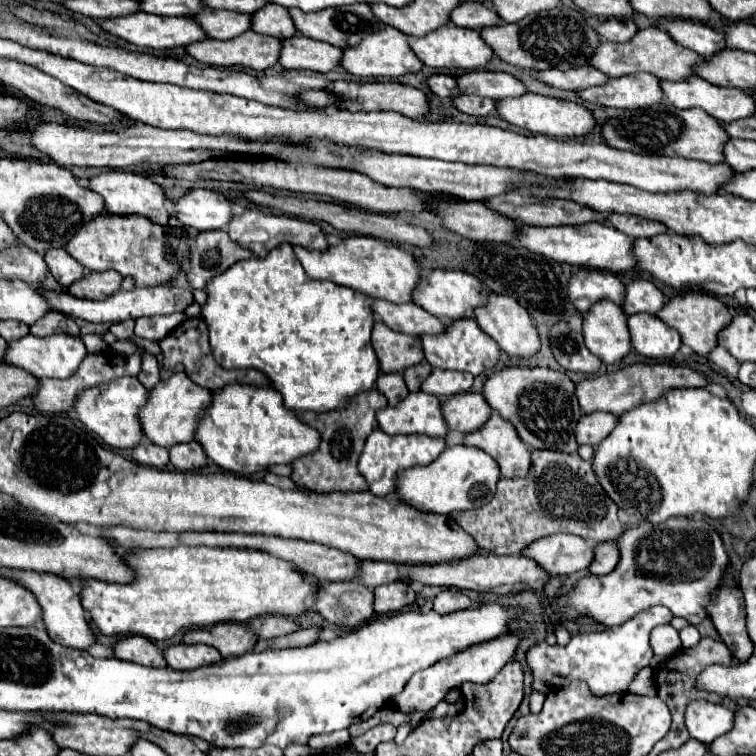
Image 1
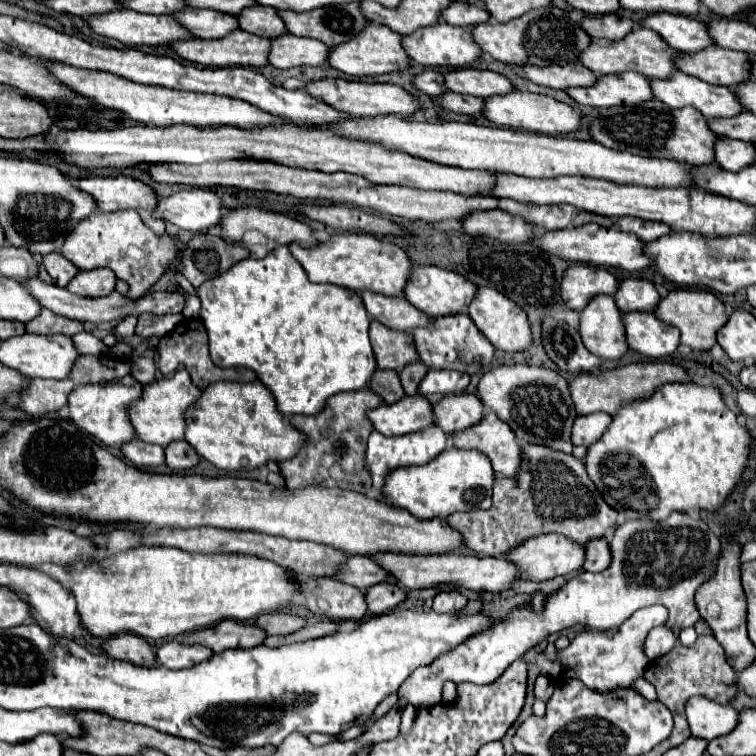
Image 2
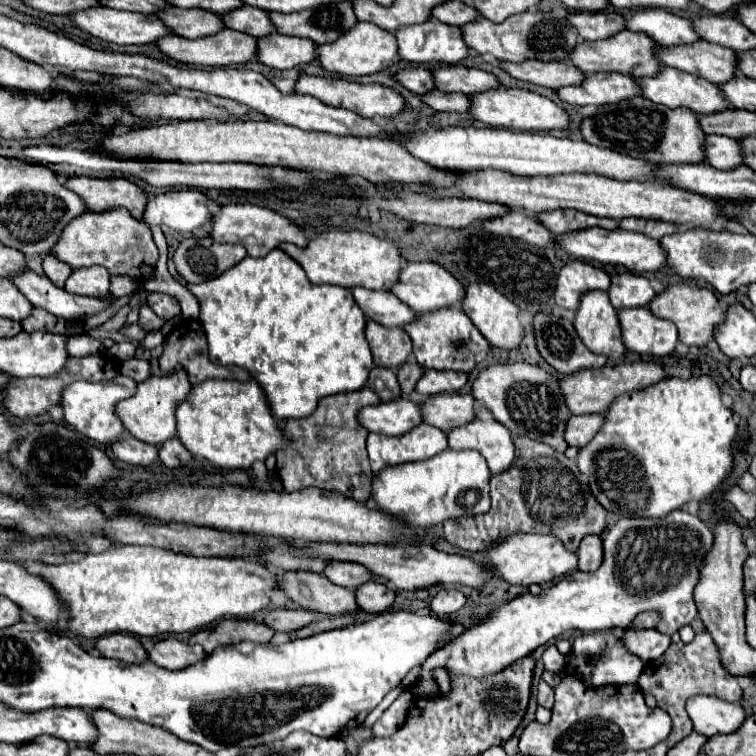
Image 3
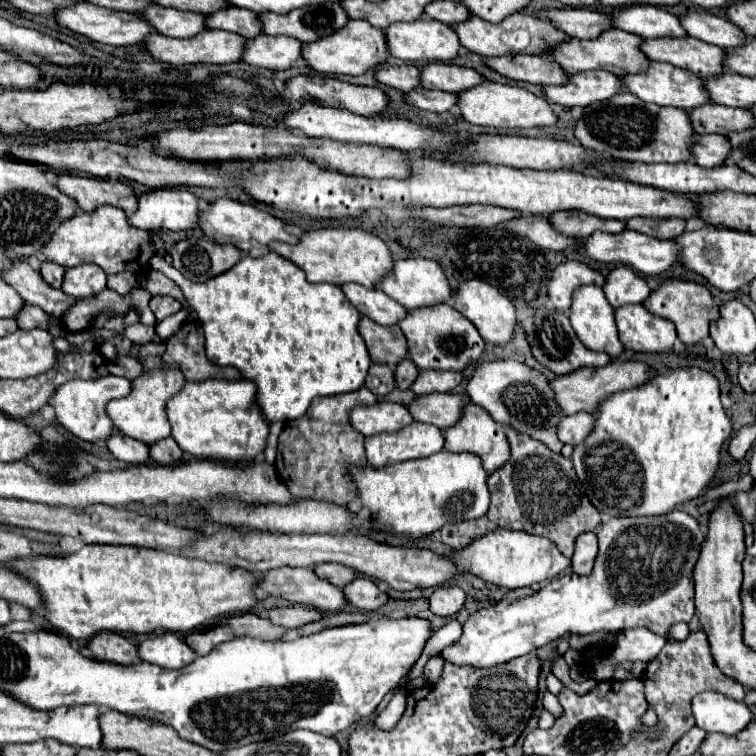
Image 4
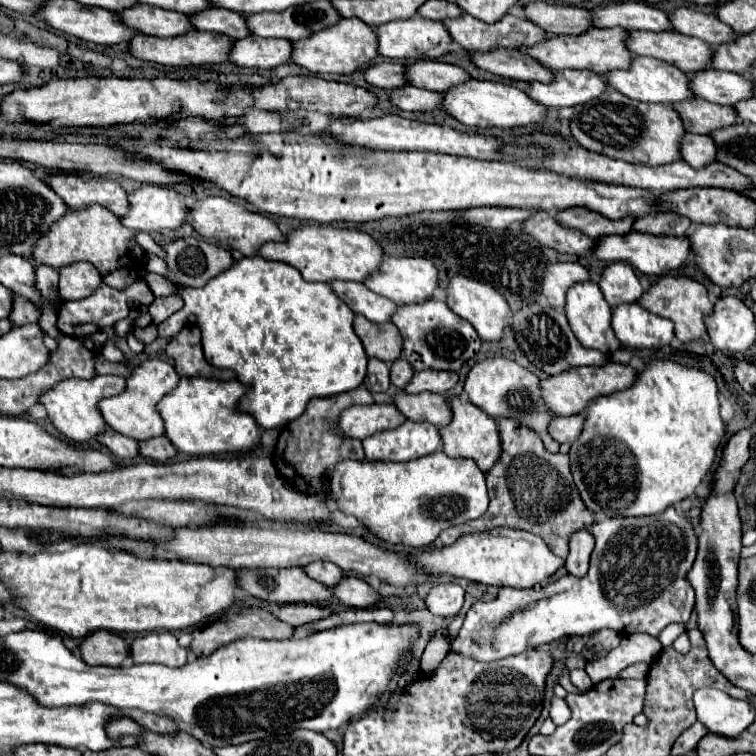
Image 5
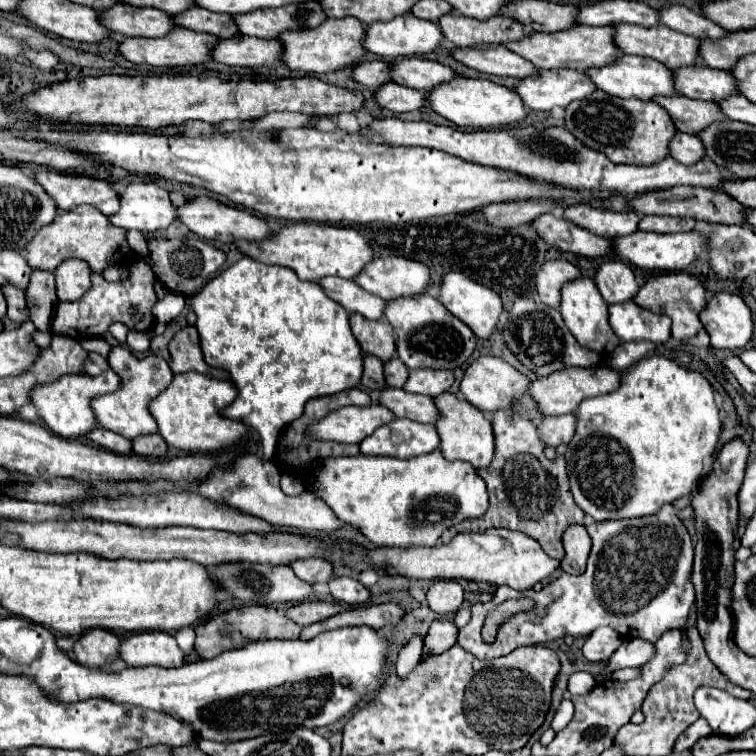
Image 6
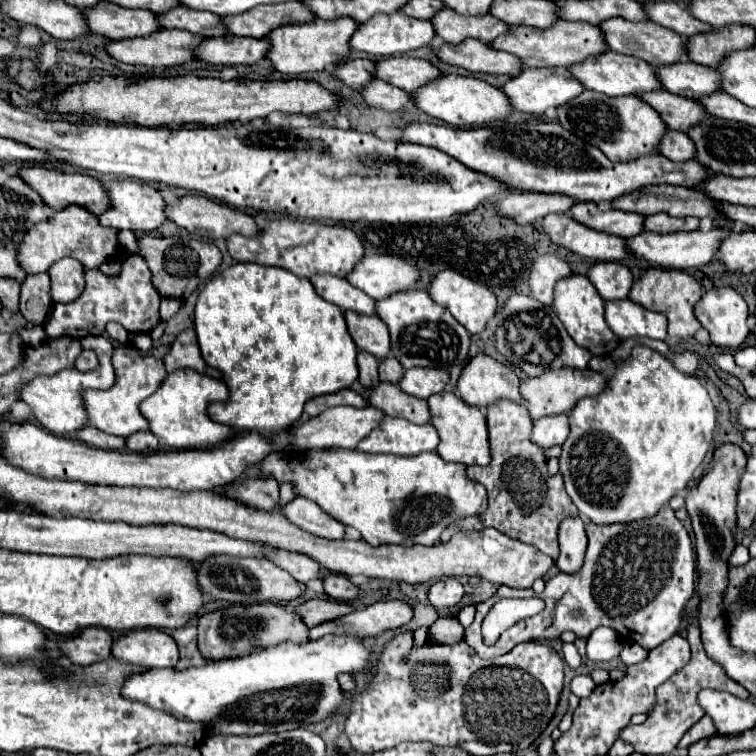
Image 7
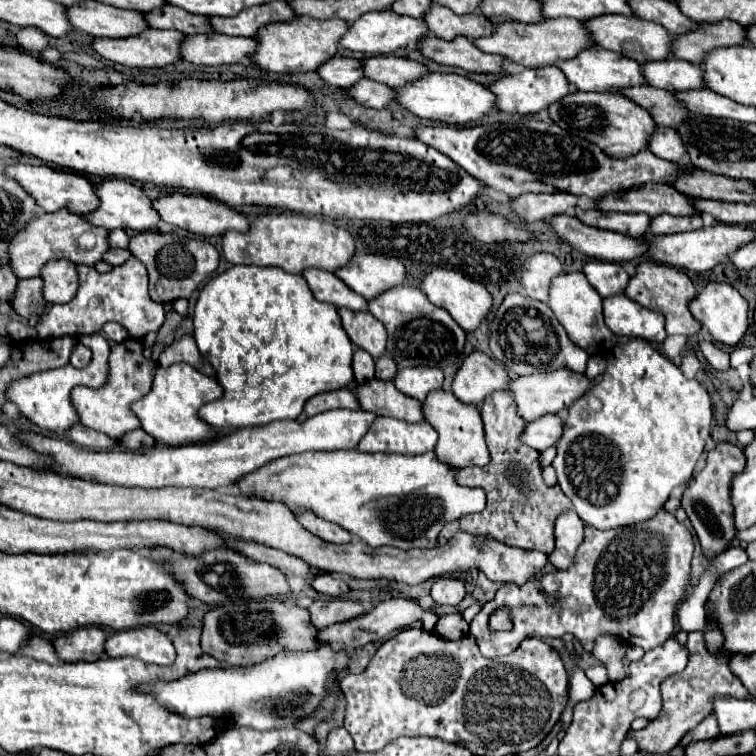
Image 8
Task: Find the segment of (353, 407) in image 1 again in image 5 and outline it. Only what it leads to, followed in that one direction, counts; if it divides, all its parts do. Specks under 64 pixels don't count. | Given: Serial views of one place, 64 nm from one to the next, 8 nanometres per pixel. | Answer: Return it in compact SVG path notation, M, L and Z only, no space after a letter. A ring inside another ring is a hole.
M358 386L358 388L338 394L338 396L312 398L306 406L306 412L284 426L279 433L278 444L274 448L274 466L280 472L280 476L284 480L288 480L298 492L304 492L310 496L320 496L322 500L330 502L330 496L326 490L326 476L332 472L332 466L346 458L365 459L359 440L352 441L352 439L337 435L334 426L337 424L338 416L348 406L372 404L372 402L374 402L372 394L364 386Z

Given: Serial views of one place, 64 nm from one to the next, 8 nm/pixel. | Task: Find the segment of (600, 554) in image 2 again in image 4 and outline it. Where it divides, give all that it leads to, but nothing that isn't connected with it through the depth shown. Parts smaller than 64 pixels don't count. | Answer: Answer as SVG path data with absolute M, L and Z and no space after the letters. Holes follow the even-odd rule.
M584 532L576 538L574 542L574 554L572 554L572 572L578 576L586 576L592 572L592 564L596 558L596 534L594 532Z

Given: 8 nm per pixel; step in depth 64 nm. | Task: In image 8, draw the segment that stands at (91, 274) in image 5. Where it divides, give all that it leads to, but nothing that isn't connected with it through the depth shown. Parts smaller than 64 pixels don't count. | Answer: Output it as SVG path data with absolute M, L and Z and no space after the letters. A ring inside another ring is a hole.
M50 260L40 270L40 278L44 282L42 296L44 296L46 302L68 302L76 294L76 288L78 288L78 282L76 282L76 266L70 260Z

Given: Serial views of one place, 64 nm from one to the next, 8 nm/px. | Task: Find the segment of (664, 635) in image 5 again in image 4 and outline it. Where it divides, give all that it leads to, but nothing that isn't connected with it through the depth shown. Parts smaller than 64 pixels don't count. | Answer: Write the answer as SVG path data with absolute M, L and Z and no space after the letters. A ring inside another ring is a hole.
M678 622L674 626L670 626L668 630L668 638L674 638L674 640L686 640L688 638L688 624L686 622Z

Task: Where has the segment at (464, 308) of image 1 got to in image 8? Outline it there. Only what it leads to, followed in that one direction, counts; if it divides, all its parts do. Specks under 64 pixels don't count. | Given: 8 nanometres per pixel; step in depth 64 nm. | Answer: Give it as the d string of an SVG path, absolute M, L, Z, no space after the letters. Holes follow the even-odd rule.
M356 252L350 258L350 262L338 268L334 274L344 284L348 284L348 288L352 288L356 294L370 300L376 294L402 284L406 276L406 268L396 258Z

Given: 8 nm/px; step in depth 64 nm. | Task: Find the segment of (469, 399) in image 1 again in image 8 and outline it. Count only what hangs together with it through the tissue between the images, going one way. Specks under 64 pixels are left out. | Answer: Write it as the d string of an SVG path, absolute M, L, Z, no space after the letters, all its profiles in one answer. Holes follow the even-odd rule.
M368 380L368 384L356 384L354 390L360 408L366 412L374 412L376 416L390 416L406 422L424 420L422 404L412 400L396 390L396 386L388 380Z

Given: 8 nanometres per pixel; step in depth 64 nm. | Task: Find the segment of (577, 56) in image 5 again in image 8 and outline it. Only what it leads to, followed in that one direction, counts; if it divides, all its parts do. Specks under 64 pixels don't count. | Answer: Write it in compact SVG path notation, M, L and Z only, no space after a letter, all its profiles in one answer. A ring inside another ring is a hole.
M552 18L552 20L542 20L536 24L510 20L510 22L496 24L490 36L482 36L472 42L482 52L504 56L526 68L538 68L538 66L554 64L558 60L568 60L570 56L576 56L580 50L592 46L592 38L586 36L586 28L582 28L582 24L572 18Z

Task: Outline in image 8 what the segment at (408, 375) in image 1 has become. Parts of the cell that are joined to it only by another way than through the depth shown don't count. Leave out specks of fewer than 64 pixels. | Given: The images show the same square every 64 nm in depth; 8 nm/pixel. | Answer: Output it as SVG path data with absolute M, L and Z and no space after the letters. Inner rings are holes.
M380 356L376 360L376 378L380 380L392 380L392 376L396 374L396 362L390 356Z

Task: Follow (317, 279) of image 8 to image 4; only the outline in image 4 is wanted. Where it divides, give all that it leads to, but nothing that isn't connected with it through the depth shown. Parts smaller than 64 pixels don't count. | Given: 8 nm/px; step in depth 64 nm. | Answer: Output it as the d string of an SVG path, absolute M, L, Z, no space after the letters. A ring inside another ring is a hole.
M342 284L340 286L344 296L350 300L350 304L362 314L368 316L370 320L382 324L382 326L392 326L396 324L406 310L396 304L396 300L392 300L390 296L384 296L380 290L374 288L364 288L360 284Z

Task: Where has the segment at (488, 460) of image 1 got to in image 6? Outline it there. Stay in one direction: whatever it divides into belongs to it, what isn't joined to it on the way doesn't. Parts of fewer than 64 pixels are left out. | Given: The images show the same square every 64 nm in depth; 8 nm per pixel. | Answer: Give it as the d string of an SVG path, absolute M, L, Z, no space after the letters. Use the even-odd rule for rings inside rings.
M440 450L406 460L364 454L322 458L308 472L308 482L308 488L324 500L342 522L356 526L374 546L434 546L446 528L468 518L478 518L488 508L486 484L480 480L472 464L444 460Z

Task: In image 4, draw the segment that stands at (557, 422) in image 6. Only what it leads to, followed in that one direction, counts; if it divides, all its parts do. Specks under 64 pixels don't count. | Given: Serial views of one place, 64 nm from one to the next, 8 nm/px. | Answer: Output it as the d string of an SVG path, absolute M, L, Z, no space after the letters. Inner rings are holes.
M580 412L580 414L572 414L572 416L564 416L560 420L560 424L556 426L558 438L562 444L580 444L580 440L584 440L584 436L588 436L588 432L592 430L592 414Z

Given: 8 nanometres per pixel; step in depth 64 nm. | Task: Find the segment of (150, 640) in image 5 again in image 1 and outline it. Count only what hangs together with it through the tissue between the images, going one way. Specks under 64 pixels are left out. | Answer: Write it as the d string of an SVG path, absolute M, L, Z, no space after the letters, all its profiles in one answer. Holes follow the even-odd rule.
M174 644L174 646L168 646L162 656L166 664L174 670L192 670L204 664L214 664L216 660L222 658L220 652L216 652L216 648L204 646L204 644L196 644L196 646Z

